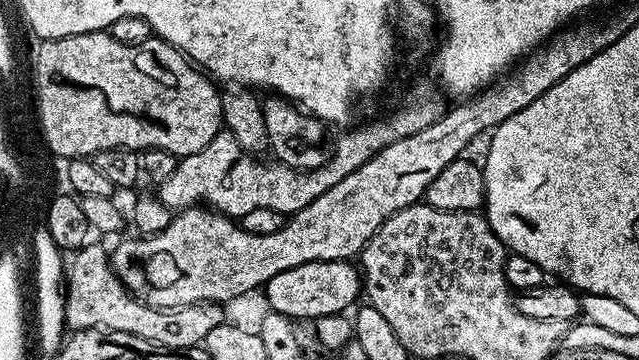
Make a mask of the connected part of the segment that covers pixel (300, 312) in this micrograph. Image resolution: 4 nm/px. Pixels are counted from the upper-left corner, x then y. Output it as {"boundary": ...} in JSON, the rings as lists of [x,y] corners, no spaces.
{"boundary":[[[345,259],[313,261],[297,265],[293,269],[285,269],[285,273],[277,273],[277,277],[273,277],[265,284],[265,294],[270,310],[285,315],[287,319],[316,321],[324,315],[346,312],[346,307],[358,295],[360,298],[361,271],[354,262]]]}

